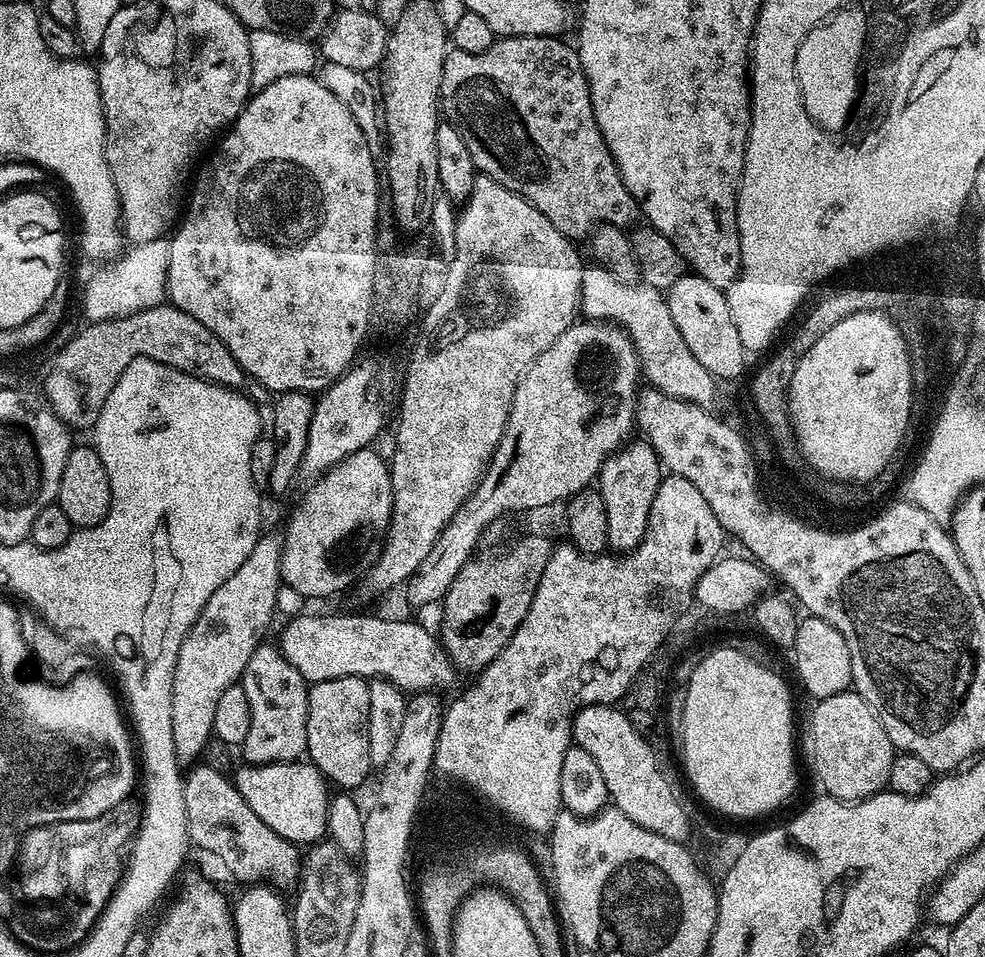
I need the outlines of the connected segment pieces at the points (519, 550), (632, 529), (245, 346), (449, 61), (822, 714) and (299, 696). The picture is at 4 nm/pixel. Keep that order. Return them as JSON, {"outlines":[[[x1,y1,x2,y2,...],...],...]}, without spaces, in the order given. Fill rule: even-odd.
{"outlines":[[[524,536,505,552,469,560,458,578,454,578,442,601,444,621,438,639,457,673,479,674,502,654,514,630,526,618,530,602,534,602,542,570,546,570,553,547,553,541,544,536]],[[643,438,633,439,606,458,600,467,598,490,602,494,602,502,606,502,609,549,627,554,640,545,648,529,650,506,654,506,654,494,658,494,661,479,660,455]],[[315,75,287,76,253,91,235,122,223,133,220,149,212,160,208,180,197,175,190,188,178,227,170,236,167,299,175,308,198,318,213,332,242,366,245,377,257,380,274,394,285,392,323,393,335,384,357,359,356,351,370,331,371,300,374,294,375,228,378,226,379,178,377,157,370,150,354,114,346,110]],[[505,36,498,38,490,46,490,50,482,50,482,54,466,54,455,50,449,51,444,60,442,70,442,86,438,97,439,107,445,121,451,122,462,134,462,142,466,142,466,150,470,150,470,158,474,158,477,169,483,175,496,180,506,186,509,192,516,192,524,200,529,200,539,212,546,214,546,218,562,235,573,242,591,237,593,228,600,224,613,224,616,228,627,229,628,224,635,225,640,216,640,208,636,205,635,198,626,190,626,182,622,182,622,174,602,138,602,130,598,130,598,122,594,118,594,110,590,102,590,90,586,82,586,74,582,70,579,51,568,44,563,44,563,39,554,36]],[[855,690,834,694,825,700,817,700,814,707,816,709,808,720,808,736,812,739,812,764,816,767,816,776,824,787,823,791,833,800,845,802,865,800,875,792,885,791,888,788,894,749,872,707]],[[265,642,259,644,254,650,254,654,250,654,250,662,246,662,246,670,240,676,238,683,242,686,242,690,246,690,246,700,250,702,250,734,246,734,246,742,242,746,244,752,244,760,250,764,290,764,299,761,301,757,307,753,306,746,306,714,308,713,308,689,309,681,302,678,302,674,298,674,298,670,294,670,294,666,290,666,290,662,286,662,286,658,280,652,279,647,275,643]]]}

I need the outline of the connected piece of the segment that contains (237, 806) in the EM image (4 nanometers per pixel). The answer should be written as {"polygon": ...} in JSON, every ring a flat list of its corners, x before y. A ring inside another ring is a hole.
{"polygon":[[198,766,192,773,184,776,184,797,186,798,186,826,188,827,188,839,193,845,196,844,204,852,217,856,224,863,224,868,232,876,240,880,248,880,249,885,264,885,277,889,289,890,297,887,302,876,302,852,295,844,291,844,286,838,274,834,250,806,246,806,246,798,238,794,235,783,228,780,212,766]]}

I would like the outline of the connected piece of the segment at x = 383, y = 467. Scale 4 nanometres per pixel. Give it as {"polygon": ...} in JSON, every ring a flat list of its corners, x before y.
{"polygon":[[369,446,350,454,319,477,313,483,316,485,301,498,300,505,293,510,288,525,282,531,281,581,305,598,336,596,346,591,355,580,356,583,363,581,384,549,392,521,392,470,389,461,385,457,383,460,374,449]]}

